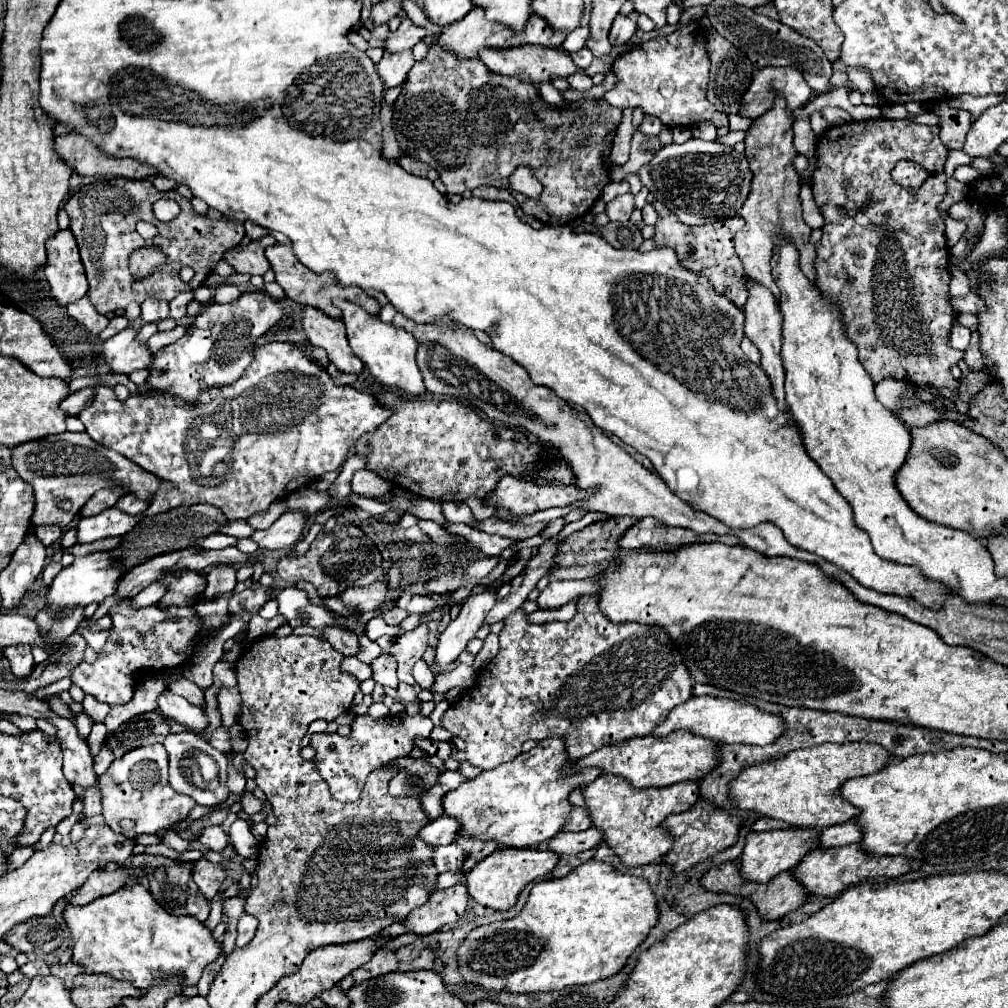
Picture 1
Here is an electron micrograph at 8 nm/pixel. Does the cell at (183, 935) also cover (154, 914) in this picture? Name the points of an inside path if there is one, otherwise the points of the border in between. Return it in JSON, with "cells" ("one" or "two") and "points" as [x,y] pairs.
{"cells":"one","points":[[180,937]]}

